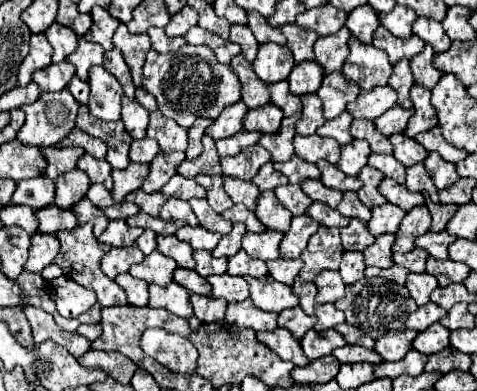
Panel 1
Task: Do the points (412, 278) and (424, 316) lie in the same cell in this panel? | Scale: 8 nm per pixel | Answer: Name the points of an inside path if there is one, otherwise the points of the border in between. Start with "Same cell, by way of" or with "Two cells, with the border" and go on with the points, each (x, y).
Two cells, with the border (418, 306), (426, 305), (430, 300)

